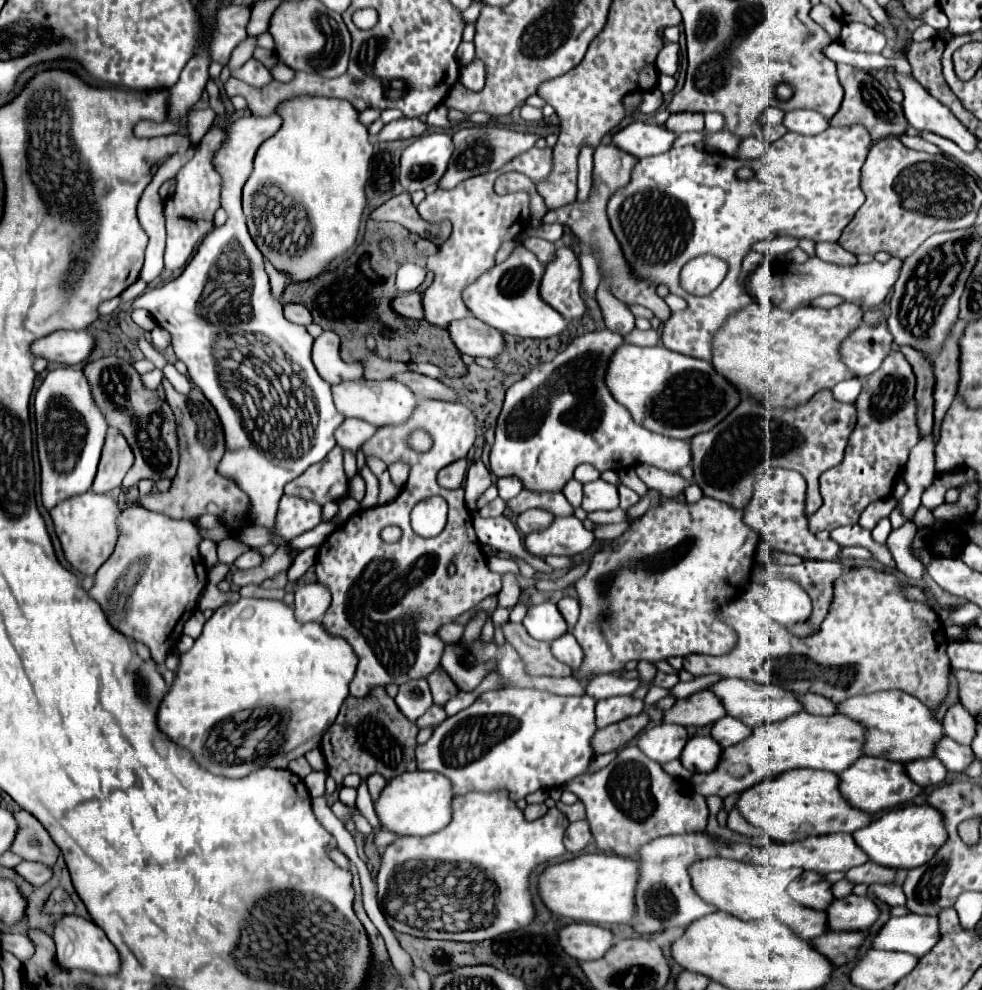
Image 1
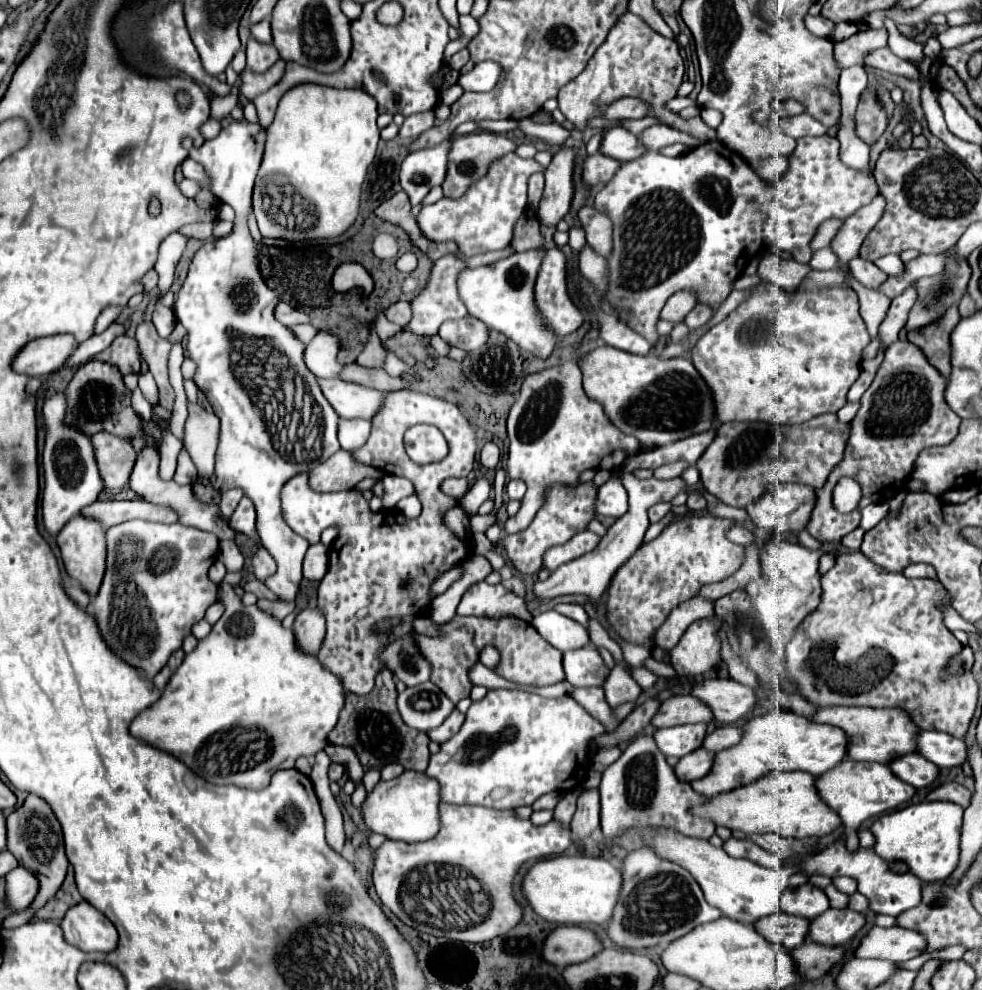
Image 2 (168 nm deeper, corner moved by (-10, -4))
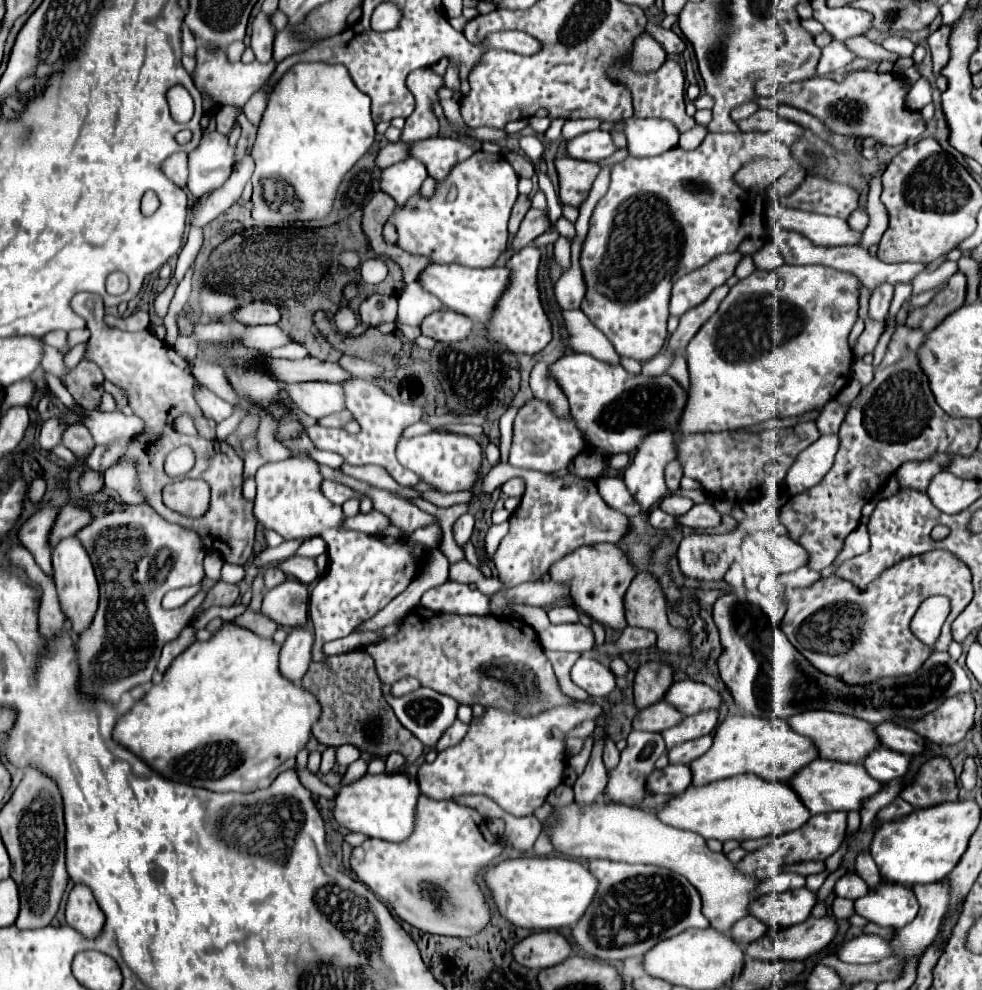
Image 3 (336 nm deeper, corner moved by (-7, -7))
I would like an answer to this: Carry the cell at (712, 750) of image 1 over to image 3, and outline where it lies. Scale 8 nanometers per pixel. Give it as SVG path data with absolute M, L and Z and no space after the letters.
M669 764L651 774L651 790L655 794L679 794L691 786L693 772L687 764Z

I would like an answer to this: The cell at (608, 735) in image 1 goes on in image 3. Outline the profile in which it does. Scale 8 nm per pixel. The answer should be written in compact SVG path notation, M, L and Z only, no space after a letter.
M647 662L637 670L635 676L635 706L637 710L643 710L659 700L665 698L667 690L671 688L671 666Z

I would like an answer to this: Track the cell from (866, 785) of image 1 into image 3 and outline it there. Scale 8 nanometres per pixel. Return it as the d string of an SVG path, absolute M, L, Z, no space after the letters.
M819 758L807 772L799 772L795 780L795 790L803 796L803 804L807 804L811 814L825 814L825 812L853 812L861 810L863 804L879 794L883 790L883 784L877 782L867 774L863 764L845 764L845 762L835 762L835 760L825 760Z

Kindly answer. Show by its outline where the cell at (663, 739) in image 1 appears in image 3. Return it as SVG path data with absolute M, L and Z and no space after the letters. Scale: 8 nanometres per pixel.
M699 712L695 716L687 716L681 724L677 724L677 728L665 730L663 740L667 750L671 750L687 740L695 740L705 734L711 734L715 726L717 726L717 712Z

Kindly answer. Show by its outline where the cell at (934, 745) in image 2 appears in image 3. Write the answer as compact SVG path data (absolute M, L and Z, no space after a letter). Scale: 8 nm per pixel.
M883 722L875 730L881 738L881 744L895 752L901 752L907 756L921 756L925 752L925 740L919 734L911 732L909 728L897 726L893 722Z

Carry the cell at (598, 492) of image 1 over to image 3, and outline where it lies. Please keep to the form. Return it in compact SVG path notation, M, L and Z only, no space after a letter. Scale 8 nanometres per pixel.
M601 476L597 480L597 488L599 488L601 498L613 510L619 510L625 516L639 514L639 504L635 504L635 500L631 500L631 494L627 492L627 486L623 484L621 478L617 478L617 476Z

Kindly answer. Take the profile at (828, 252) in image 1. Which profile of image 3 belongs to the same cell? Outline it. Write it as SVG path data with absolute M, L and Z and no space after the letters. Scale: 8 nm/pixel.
M881 284L871 292L869 300L869 316L875 320L885 320L889 312L889 304L893 300L893 286L891 284Z

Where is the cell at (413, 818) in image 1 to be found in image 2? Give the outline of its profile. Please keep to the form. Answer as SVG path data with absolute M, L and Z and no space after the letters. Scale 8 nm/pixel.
M404 771L396 779L378 781L360 807L362 821L372 833L380 833L386 839L402 839L406 843L426 841L438 833L438 789L440 787L434 779L418 771Z

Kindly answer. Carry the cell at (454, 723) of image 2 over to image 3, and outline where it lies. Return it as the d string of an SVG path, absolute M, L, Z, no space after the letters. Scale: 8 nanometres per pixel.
M455 720L445 732L443 736L439 738L439 742L435 744L435 750L443 750L443 748L449 748L449 746L455 746L459 744L459 740L463 740L463 736L467 734L467 724L463 724L461 720Z

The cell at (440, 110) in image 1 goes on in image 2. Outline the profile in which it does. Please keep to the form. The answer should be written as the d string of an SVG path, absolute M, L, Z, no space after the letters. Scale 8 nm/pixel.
M480 121L478 125L482 129L494 131L494 133L510 133L510 131L518 131L520 129L518 121Z

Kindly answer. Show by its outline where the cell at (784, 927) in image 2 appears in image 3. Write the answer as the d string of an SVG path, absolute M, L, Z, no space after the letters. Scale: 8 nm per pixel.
M745 916L743 920L739 920L739 924L735 924L735 928L731 930L731 936L735 936L735 940L739 940L739 944L743 944L743 948L755 940L759 940L761 936L765 936L771 928L761 922L755 916Z

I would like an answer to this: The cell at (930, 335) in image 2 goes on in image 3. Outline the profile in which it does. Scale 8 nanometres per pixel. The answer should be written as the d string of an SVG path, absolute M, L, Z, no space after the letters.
M953 274L947 288L941 290L925 308L909 312L907 326L919 328L925 334L929 334L933 328L937 328L951 312L961 308L965 304L965 276Z

